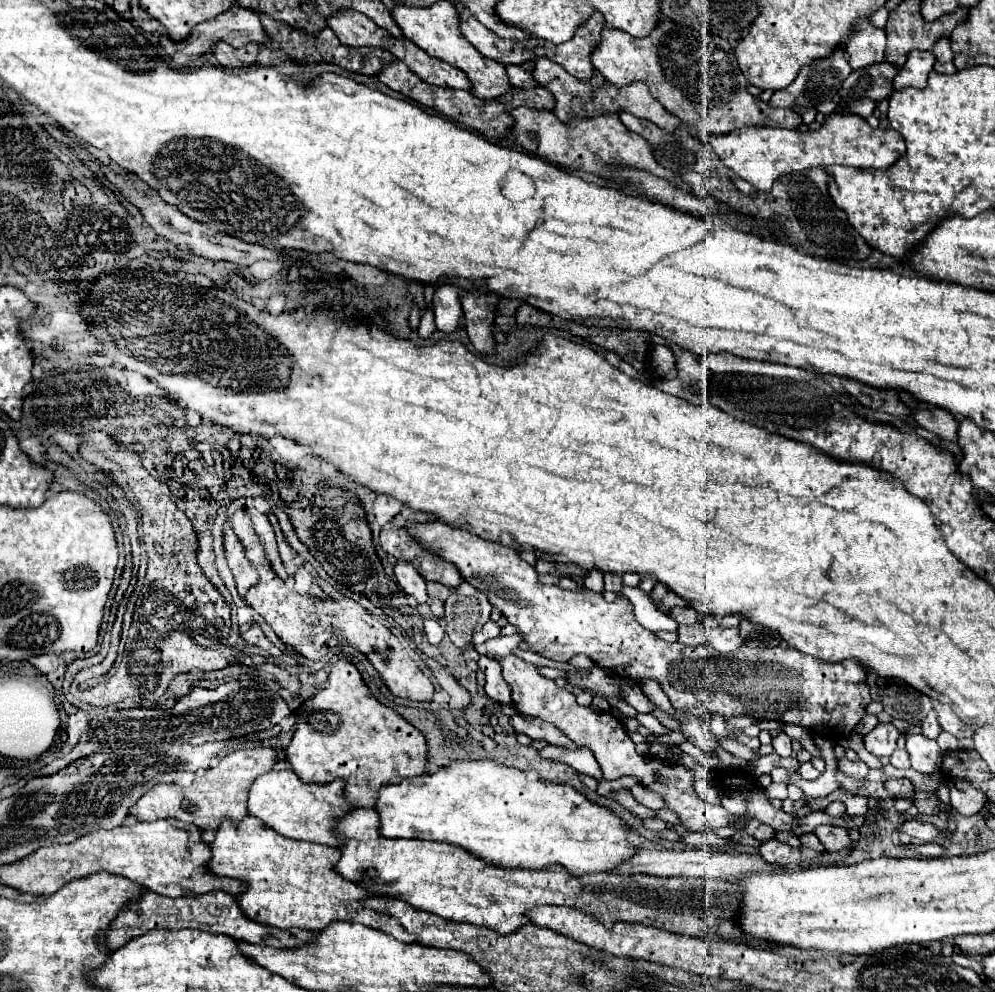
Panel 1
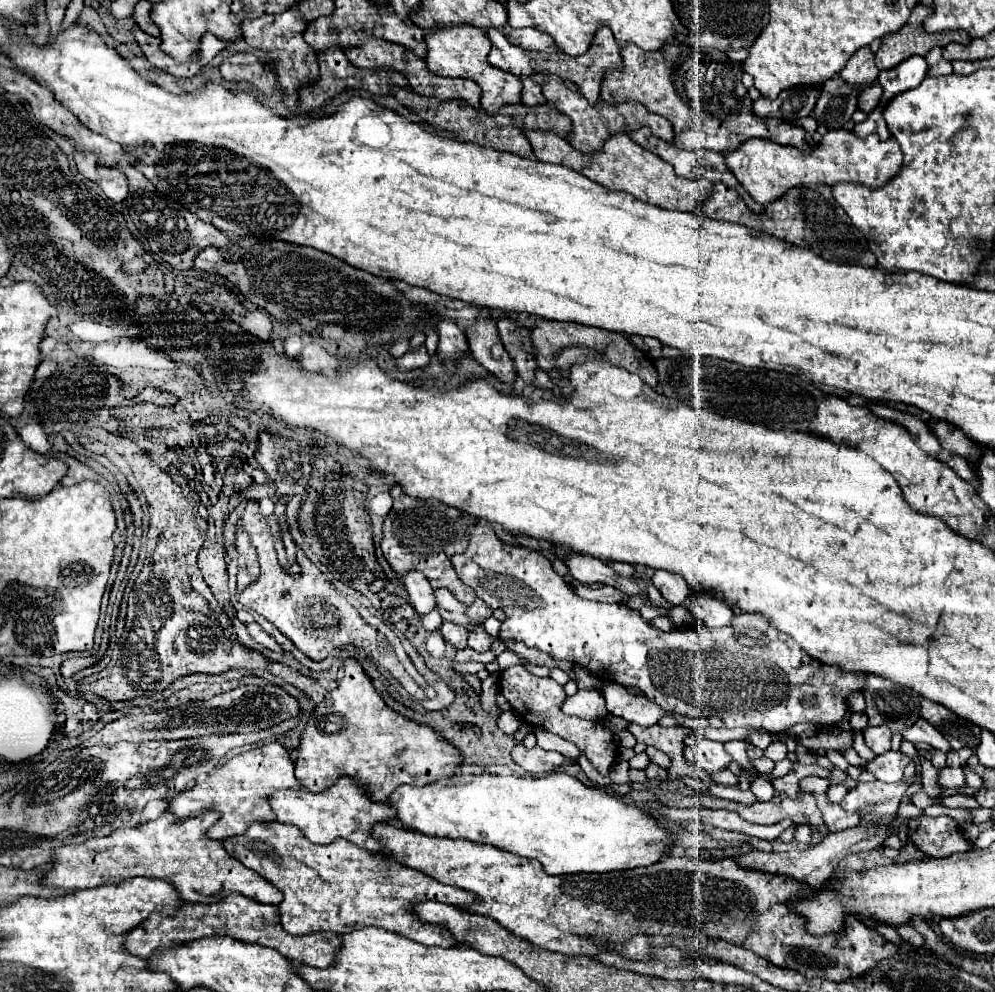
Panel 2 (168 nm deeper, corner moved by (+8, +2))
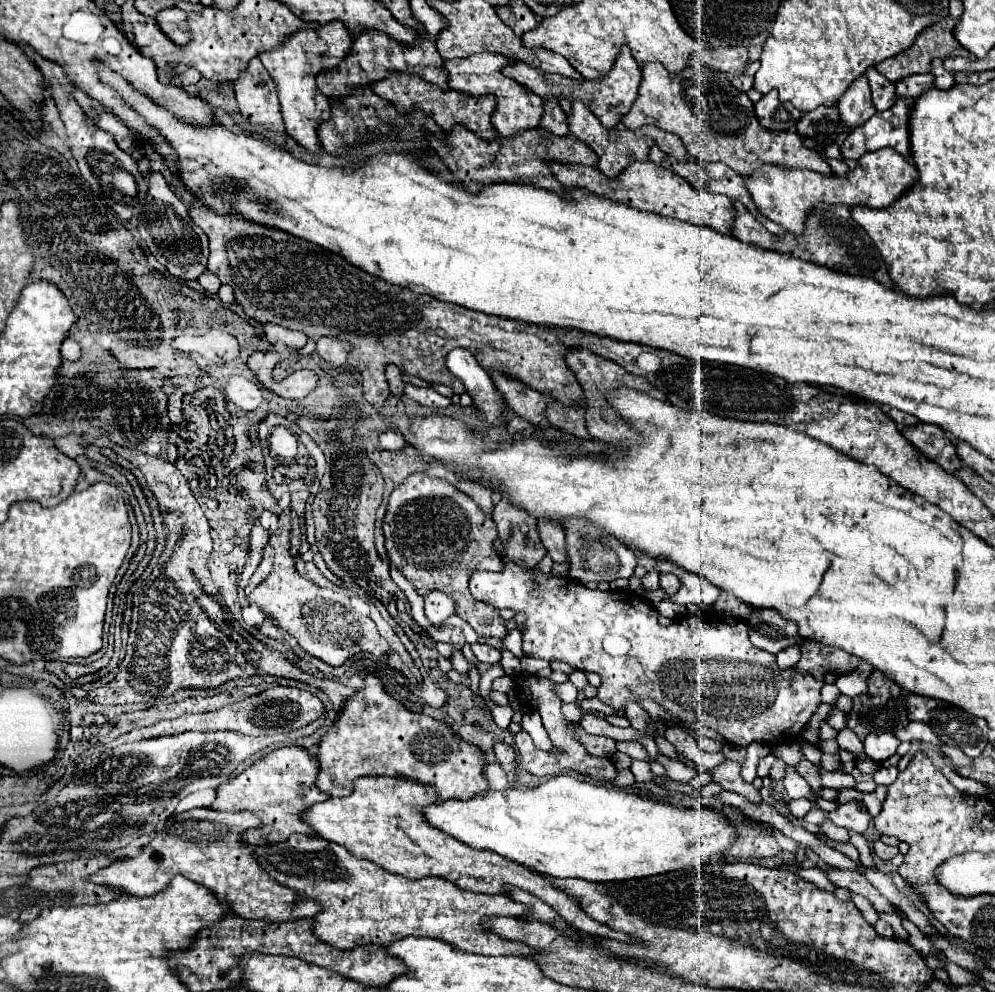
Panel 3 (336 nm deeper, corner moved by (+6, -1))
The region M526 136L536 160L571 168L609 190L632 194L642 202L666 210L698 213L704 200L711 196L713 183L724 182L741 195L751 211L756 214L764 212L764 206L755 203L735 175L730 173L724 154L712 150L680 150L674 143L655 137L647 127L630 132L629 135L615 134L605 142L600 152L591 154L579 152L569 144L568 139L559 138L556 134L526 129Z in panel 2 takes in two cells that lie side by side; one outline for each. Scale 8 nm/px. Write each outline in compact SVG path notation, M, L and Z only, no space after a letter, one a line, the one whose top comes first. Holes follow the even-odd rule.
M642 127L640 130L635 130L630 132L629 135L631 139L642 146L645 150L650 150L654 156L659 156L662 158L664 162L668 162L673 166L675 174L680 176L680 178L688 178L691 180L705 179L708 182L724 182L730 188L736 190L736 192L741 195L742 200L745 200L746 206L756 214L762 214L764 212L764 206L755 203L753 198L747 194L746 190L744 190L741 183L737 181L735 175L730 173L730 167L727 167L725 162L724 154L715 153L712 150L680 150L677 146L674 146L674 143L669 143L661 140L661 138L657 138L654 134L651 133L651 129L647 129L647 127Z
M526 129L526 136L536 160L571 168L609 190L632 194L642 202L654 204L666 210L698 213L700 206L711 196L713 190L713 183L708 180L680 178L675 174L671 164L664 162L659 156L654 156L650 150L643 149L627 134L611 136L600 152L591 154L579 152L569 144L568 139L559 138L556 134Z

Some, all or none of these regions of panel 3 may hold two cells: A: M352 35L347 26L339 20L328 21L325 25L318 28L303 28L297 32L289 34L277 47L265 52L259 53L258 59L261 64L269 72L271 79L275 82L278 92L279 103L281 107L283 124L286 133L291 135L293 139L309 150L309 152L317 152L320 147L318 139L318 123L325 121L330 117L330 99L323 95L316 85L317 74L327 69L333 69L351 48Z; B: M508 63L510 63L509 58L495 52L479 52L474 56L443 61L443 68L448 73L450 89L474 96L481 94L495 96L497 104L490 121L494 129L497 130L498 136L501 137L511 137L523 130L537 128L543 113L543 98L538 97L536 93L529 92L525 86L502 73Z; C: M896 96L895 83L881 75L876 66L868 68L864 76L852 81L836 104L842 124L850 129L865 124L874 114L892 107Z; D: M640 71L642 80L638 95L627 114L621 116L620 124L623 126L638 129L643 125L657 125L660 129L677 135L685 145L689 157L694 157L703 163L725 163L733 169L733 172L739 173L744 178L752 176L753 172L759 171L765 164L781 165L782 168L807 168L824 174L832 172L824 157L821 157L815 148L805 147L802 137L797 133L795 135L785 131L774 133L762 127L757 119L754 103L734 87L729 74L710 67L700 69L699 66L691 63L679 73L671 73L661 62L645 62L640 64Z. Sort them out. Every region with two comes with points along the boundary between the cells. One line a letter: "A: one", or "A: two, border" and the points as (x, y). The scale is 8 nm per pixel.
A: one
B: one
C: two, border (866, 75), (872, 104), (877, 112)
D: one

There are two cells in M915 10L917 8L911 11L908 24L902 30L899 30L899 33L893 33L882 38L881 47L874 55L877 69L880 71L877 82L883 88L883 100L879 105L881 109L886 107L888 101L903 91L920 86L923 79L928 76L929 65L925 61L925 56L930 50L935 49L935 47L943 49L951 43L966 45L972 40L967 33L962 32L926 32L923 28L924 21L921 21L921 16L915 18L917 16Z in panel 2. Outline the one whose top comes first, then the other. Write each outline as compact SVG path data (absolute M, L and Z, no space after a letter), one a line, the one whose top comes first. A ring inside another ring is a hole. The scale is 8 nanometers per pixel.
M917 8L911 11L908 24L899 30L899 33L882 38L881 47L874 55L879 71L892 70L911 57L925 57L935 47L943 49L951 43L966 45L972 40L967 33L962 32L926 32L921 16L915 18L917 16L915 10Z
M911 57L892 70L880 71L877 82L883 88L883 100L879 108L886 107L888 101L903 91L920 86L928 76L929 65L925 57Z

